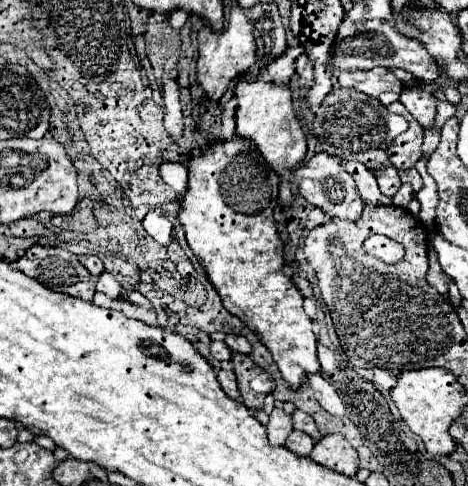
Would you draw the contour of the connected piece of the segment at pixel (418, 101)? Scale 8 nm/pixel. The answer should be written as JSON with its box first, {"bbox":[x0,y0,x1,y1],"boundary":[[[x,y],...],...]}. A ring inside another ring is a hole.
{"bbox":[400,87,436,129],"boundary":[[[406,87],[400,93],[400,101],[418,119],[418,123],[424,129],[432,125],[434,115],[436,115],[436,99],[430,93],[426,93],[424,89],[418,89],[418,87]]]}

